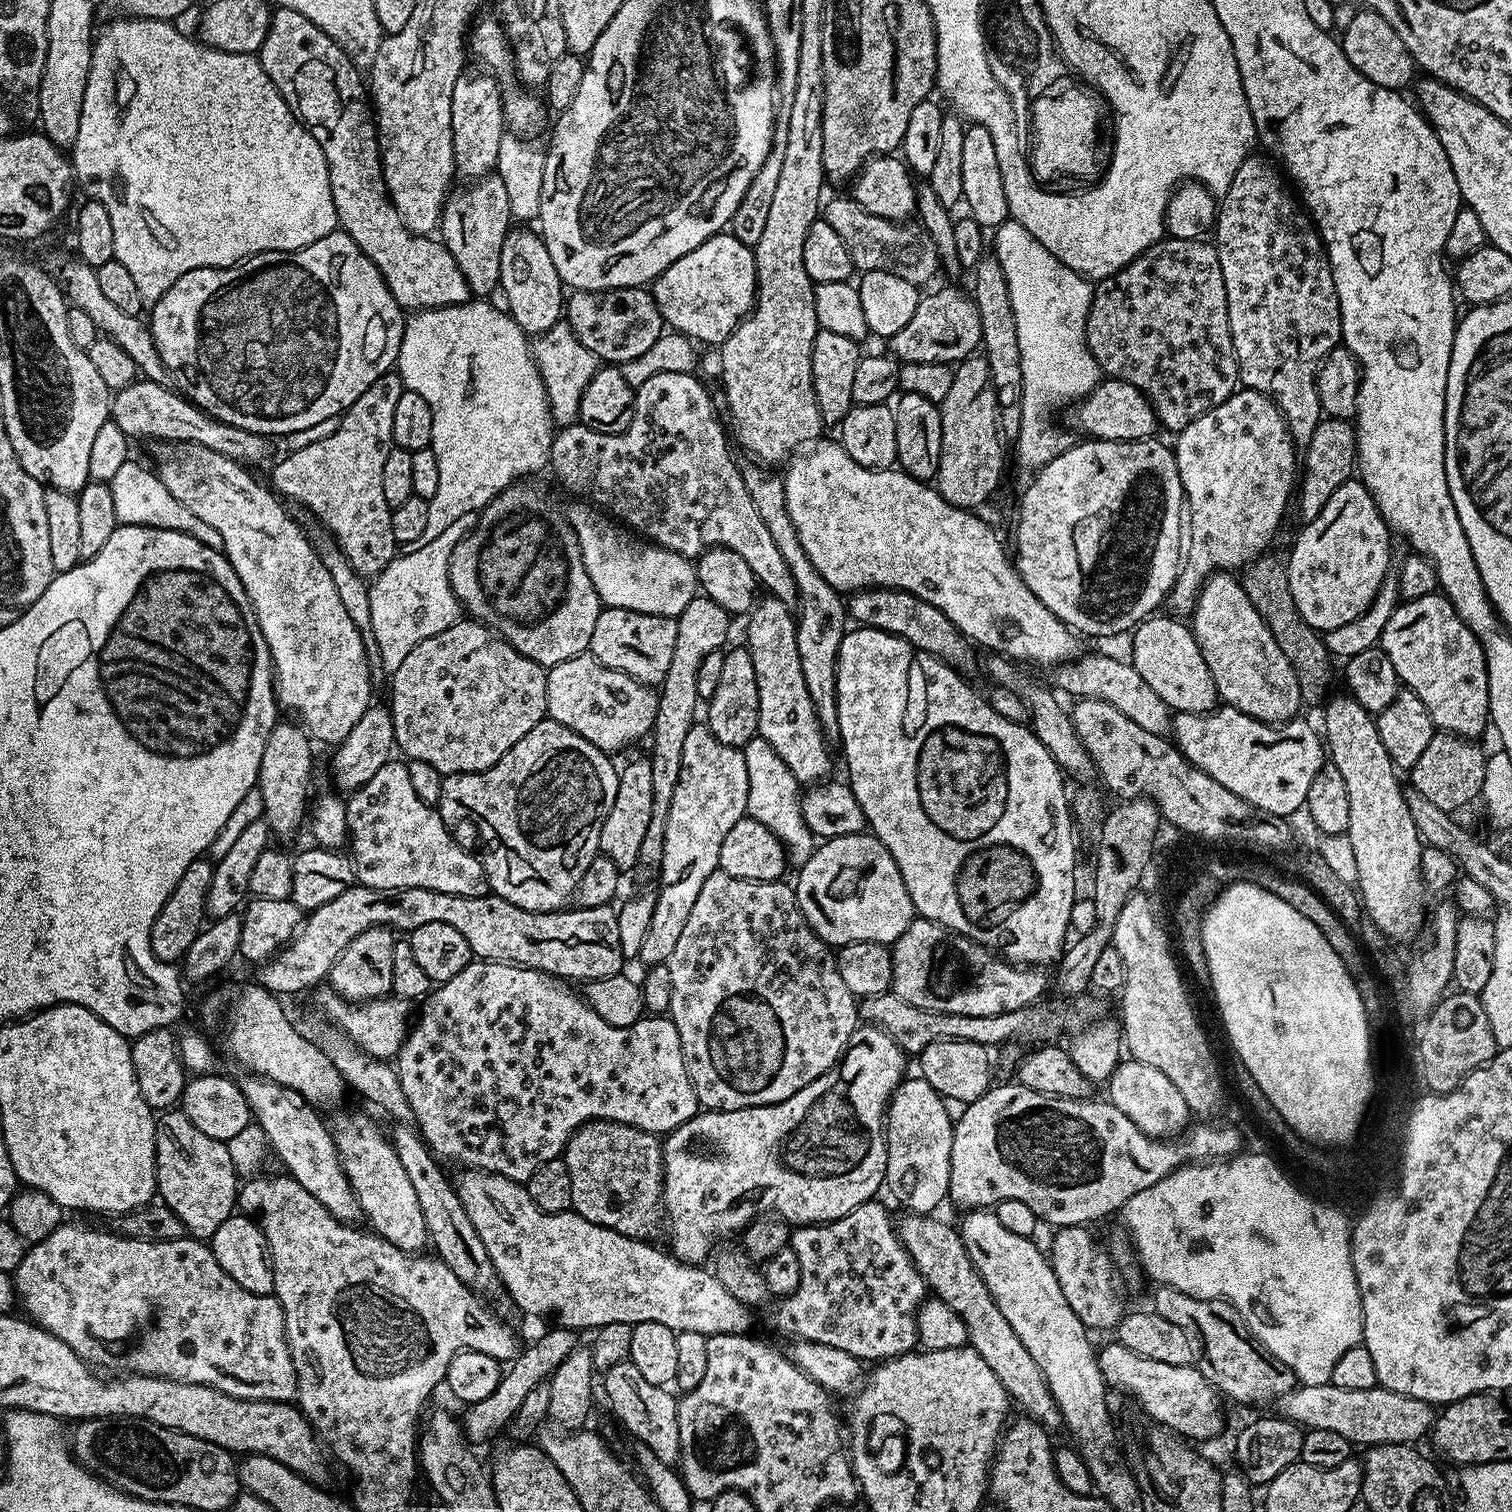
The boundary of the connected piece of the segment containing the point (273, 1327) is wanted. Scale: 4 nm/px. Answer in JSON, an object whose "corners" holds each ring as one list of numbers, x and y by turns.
{"corners":[[68,1222,61,1223,60,1226,46,1239,33,1243,27,1249,22,1258,20,1265,16,1267,14,1273,14,1287,18,1297,19,1307,24,1307,23,1315,29,1321,36,1324,39,1328,44,1328,45,1331,52,1336,56,1336,66,1346,70,1346,70,1350,74,1350,74,1354,78,1354,78,1358,82,1358,85,1364,91,1366,93,1369,101,1370,100,1368,109,1368,109,1373,112,1374,131,1374,134,1376,161,1376,163,1380,177,1380,178,1382,186,1382,187,1384,201,1384,202,1386,210,1386,217,1388,222,1394,230,1394,239,1400,278,1400,281,1402,292,1402,296,1398,296,1375,294,1374,294,1362,290,1354,290,1346,288,1345,288,1335,286,1334,286,1326,284,1325,284,1311,279,1302,276,1301,275,1295,259,1296,253,1292,246,1291,242,1286,238,1286,238,1282,234,1282,234,1278,230,1278,230,1274,226,1274,226,1270,222,1270,222,1266,218,1266,218,1262,214,1258,211,1247,203,1240,195,1238,185,1238,182,1240,175,1240,174,1242,146,1242,145,1240,135,1240,123,1234,112,1232,95,1232,92,1228,83,1228,80,1224,68,1224]]}

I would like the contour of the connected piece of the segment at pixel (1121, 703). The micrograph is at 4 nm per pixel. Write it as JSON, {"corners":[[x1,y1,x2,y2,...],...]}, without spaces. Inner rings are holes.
{"corners":[[1080,654,1059,665,1055,672,1055,687,1061,693,1069,692,1072,698,1110,702,1110,706,1122,710,1122,714,1126,714,1130,722,1138,722,1142,730,1150,730,1150,734,1162,737,1169,735,1174,719,1172,709,1166,706,1166,702,1162,702,1162,698,1158,698,1156,691,1142,679,1142,674,1138,674,1138,670,1127,659,1115,660,1112,656]]}

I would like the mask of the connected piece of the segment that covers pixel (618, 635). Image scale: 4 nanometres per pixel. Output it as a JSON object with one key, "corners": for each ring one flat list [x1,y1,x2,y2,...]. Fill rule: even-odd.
{"corners":[[605,607,598,622,594,622,590,652,600,664,630,674,640,684,658,686,666,678,666,670,670,670,677,638,678,626,673,617]]}

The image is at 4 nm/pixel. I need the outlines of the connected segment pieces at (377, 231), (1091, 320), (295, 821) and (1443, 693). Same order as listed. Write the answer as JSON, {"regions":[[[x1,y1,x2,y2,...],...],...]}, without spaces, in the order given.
{"regions":[[[276,8,271,13,269,32,258,51,262,70,274,82,278,94,290,106,290,110,300,119,300,124,311,134,314,142,322,146,326,154,328,173,330,174,330,194,334,198,334,210,339,227,378,266,390,294,404,310,423,310,426,308,445,308,455,304,466,304,470,293,454,254,439,239,431,235,417,236,402,222,398,210,388,196,388,187,384,184,384,168,380,165,380,141,376,135,374,108,370,103,370,92,360,81,361,69,355,67,351,57,335,41,327,36,309,18,297,10]],[[1165,238,1154,246,1147,248,1141,256,1134,258,1122,270,1118,270,1106,277,1105,280,1099,281,1092,293,1092,305,1088,311,1086,342,1088,343,1090,354,1094,354,1094,358,1098,362,1101,373,1113,380,1124,380,1127,384,1133,384,1139,392,1144,393,1148,397,1149,402,1152,403,1152,409,1156,411,1159,427,1161,429,1169,428,1172,434,1180,433,1183,428,1190,426,1190,422,1214,406,1226,402,1226,398,1230,398,1233,392,1237,391,1240,384,1240,371,1238,370,1236,355,1234,354,1234,342,1230,334,1228,303,1226,302,1226,282,1222,278,1222,266,1216,253,1215,243,1209,242,1204,238,1199,240]],[[280,720,272,728,263,747,257,776,257,788,263,800,263,819,268,824,269,833,284,844,295,838,303,818,305,821,308,812,308,782,312,776,311,737,301,725,290,722]],[[1429,594,1426,596,1418,596,1415,598,1405,599,1403,602,1397,603,1394,614,1390,614,1390,622,1386,622,1386,630,1382,630,1380,635,1379,648,1386,654,1386,658,1390,658,1390,662,1394,662,1394,670,1400,675,1401,685,1405,689,1411,690,1415,696,1422,698,1422,702,1426,706,1426,710,1430,714,1433,725,1441,732,1452,732,1456,736,1465,738,1480,738,1484,732,1484,727,1489,727,1488,719,1488,660,1484,657,1484,651,1480,645,1480,639,1468,629,1466,622,1461,616,1452,609,1452,603,1448,597,1443,594]]]}

